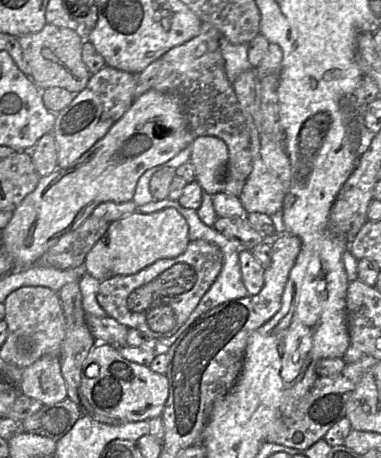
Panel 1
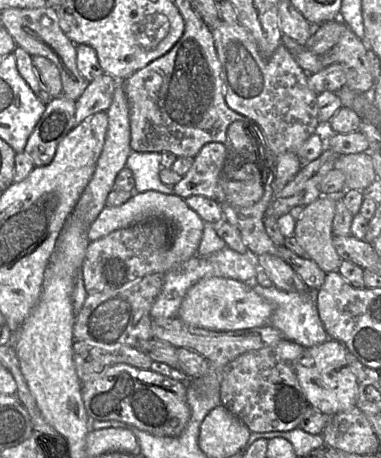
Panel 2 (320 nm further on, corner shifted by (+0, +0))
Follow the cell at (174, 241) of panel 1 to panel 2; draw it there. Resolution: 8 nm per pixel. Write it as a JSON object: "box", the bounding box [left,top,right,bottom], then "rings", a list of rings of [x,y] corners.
{"box":[88,191,204,263],"rings":[[[158,191],[134,192],[124,204],[116,207],[105,205],[96,220],[89,226],[88,238],[96,241],[111,232],[126,228],[149,219],[163,219],[172,230],[171,248],[176,255],[176,261],[182,263],[197,255],[202,240],[204,221],[191,209],[185,199],[175,194],[164,194]]]}

